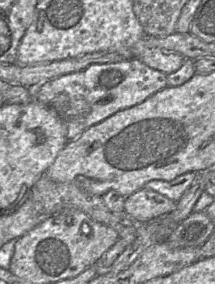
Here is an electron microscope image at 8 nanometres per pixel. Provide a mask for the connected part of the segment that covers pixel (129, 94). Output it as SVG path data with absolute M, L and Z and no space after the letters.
M132 58L114 63L92 64L82 71L45 81L37 87L35 97L59 116L66 128L68 141L72 141L89 127L120 110L142 103L165 87L167 74Z

